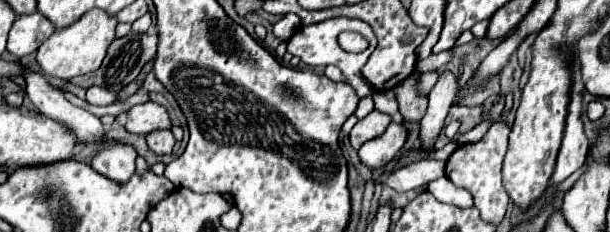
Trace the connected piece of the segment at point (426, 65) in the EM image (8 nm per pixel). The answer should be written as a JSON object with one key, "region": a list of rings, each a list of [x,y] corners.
{"region":[[[443,51],[438,54],[431,54],[427,59],[419,60],[417,62],[417,68],[421,73],[428,71],[438,71],[439,68],[443,68],[449,62],[451,62],[453,55],[450,51]]]}

